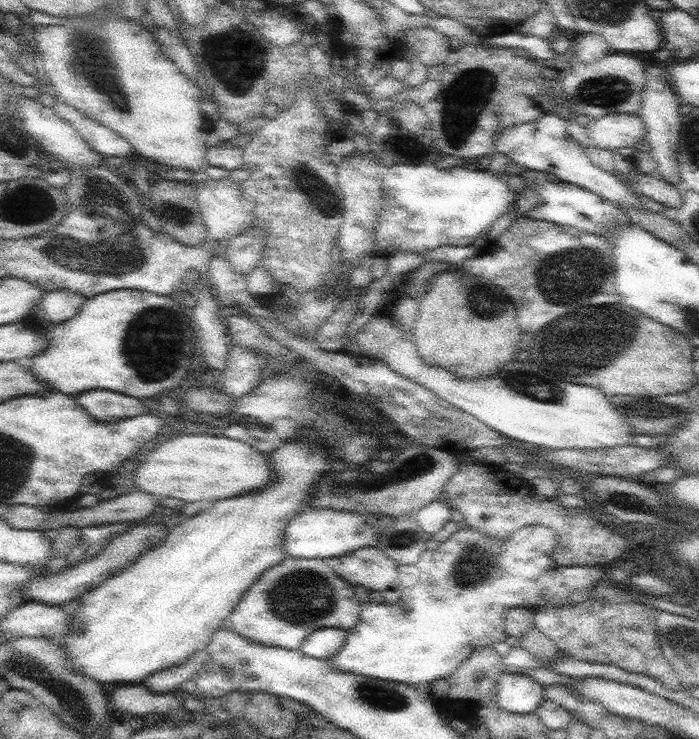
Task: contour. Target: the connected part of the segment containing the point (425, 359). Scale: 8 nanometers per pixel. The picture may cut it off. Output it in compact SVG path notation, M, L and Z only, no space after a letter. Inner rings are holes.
M457 268L445 270L433 278L417 308L413 340L417 356L425 366L449 370L453 376L465 380L489 378L521 352L517 312L503 288L481 276L459 272Z

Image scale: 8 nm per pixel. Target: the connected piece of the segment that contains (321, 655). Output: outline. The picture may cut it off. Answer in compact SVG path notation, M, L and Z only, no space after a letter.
M319 628L313 634L307 636L303 646L299 648L309 658L329 660L337 656L343 650L343 644L347 640L347 630L341 628Z

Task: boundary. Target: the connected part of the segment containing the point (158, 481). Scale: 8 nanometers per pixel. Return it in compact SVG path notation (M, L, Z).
M181 434L153 448L133 472L133 488L145 494L179 498L183 502L217 502L223 498L235 498L247 492L255 492L271 484L273 468L269 456L225 436L209 434Z

